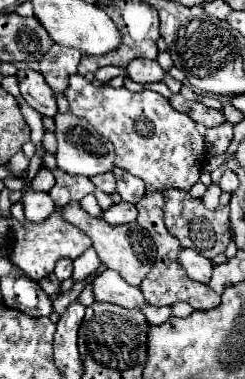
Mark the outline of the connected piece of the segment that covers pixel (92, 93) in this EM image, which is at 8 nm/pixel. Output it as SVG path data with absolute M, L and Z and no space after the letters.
M73 74L69 88L65 90L69 110L75 116L83 116L115 146L115 166L141 178L147 192L155 190L189 190L199 182L201 168L205 164L203 136L195 130L195 122L171 108L169 100L157 92L141 90L137 94L127 88L111 88L107 84L95 84L87 78Z

